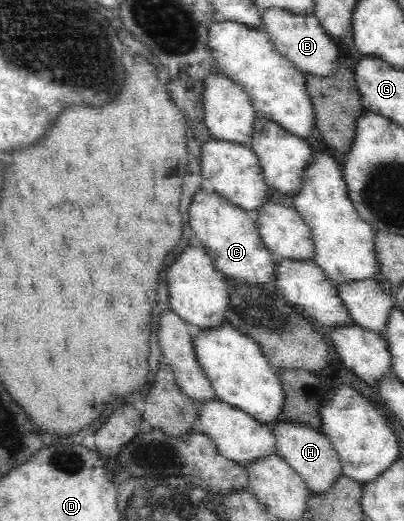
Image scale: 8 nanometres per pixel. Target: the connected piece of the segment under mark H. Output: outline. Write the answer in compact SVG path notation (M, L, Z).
M276 420L270 424L279 456L304 479L308 491L325 491L342 473L341 463L332 441L320 430L302 421Z

